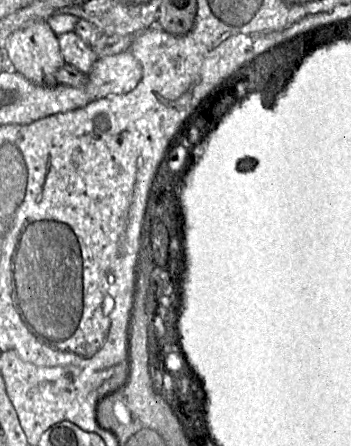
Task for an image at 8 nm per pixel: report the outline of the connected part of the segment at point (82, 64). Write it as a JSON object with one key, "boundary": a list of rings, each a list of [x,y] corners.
{"boundary":[[[74,32],[59,35],[58,42],[65,63],[88,75],[94,63],[99,59],[91,47]]]}

